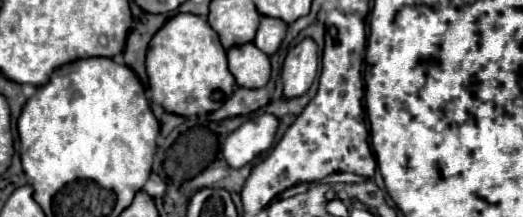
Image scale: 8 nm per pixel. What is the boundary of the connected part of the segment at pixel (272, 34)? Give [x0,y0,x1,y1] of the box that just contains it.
[253,16,287,56]

